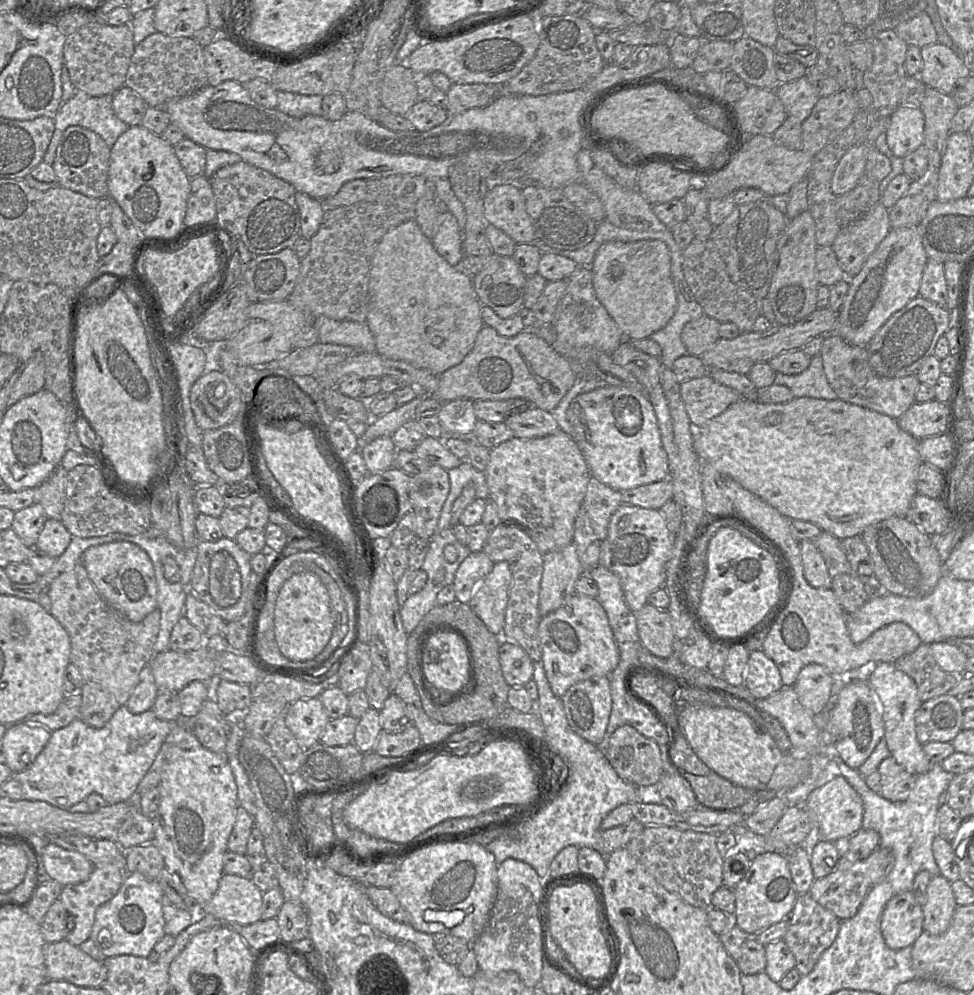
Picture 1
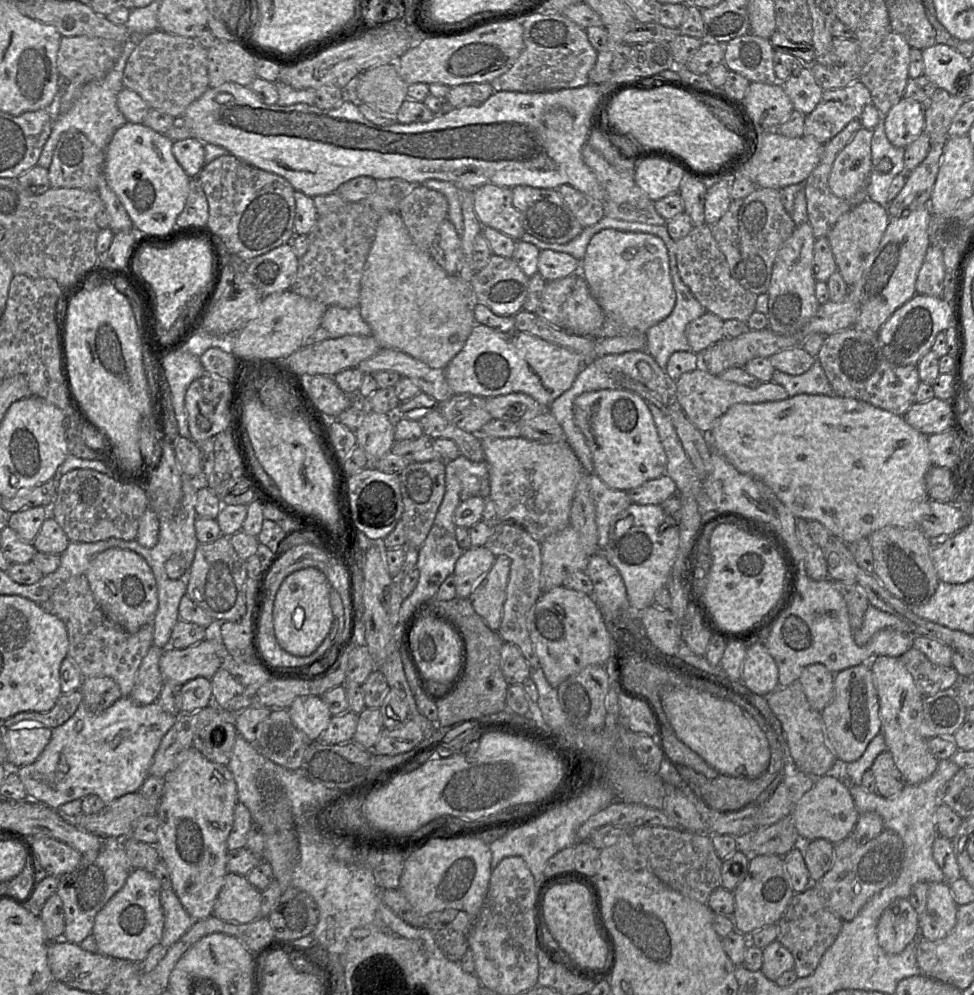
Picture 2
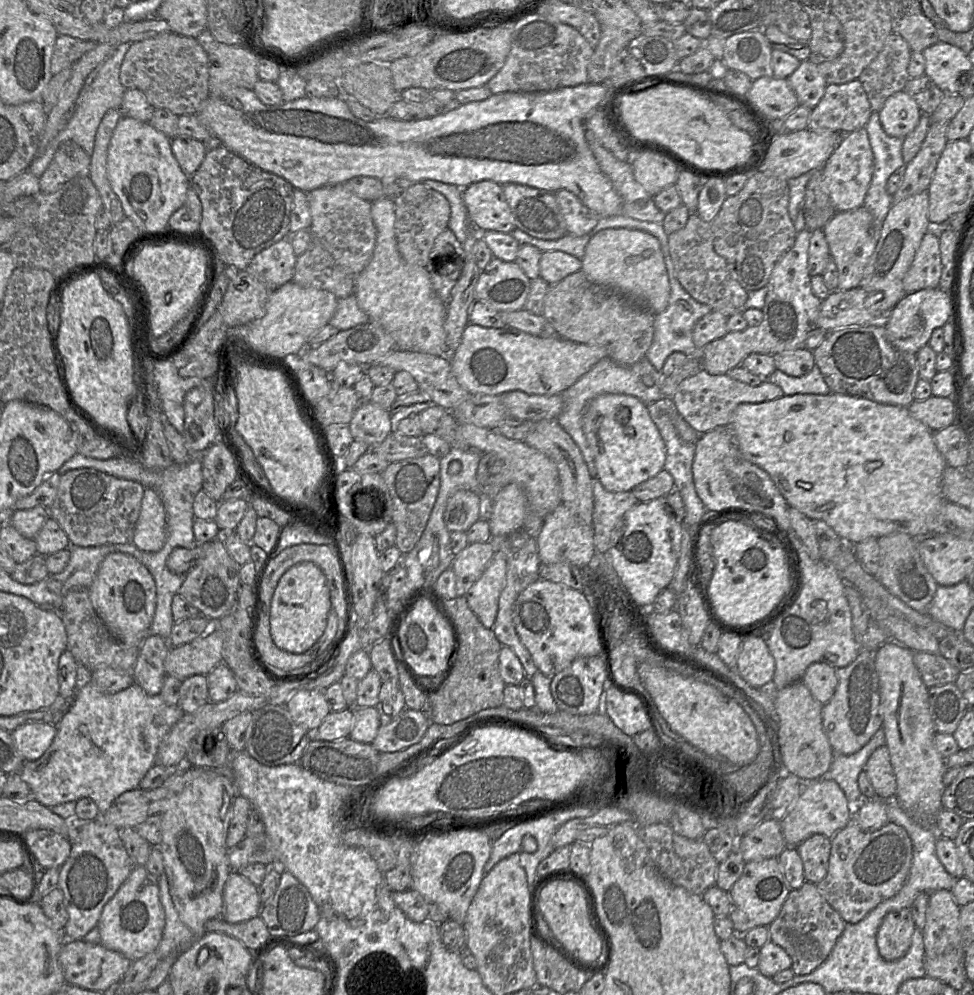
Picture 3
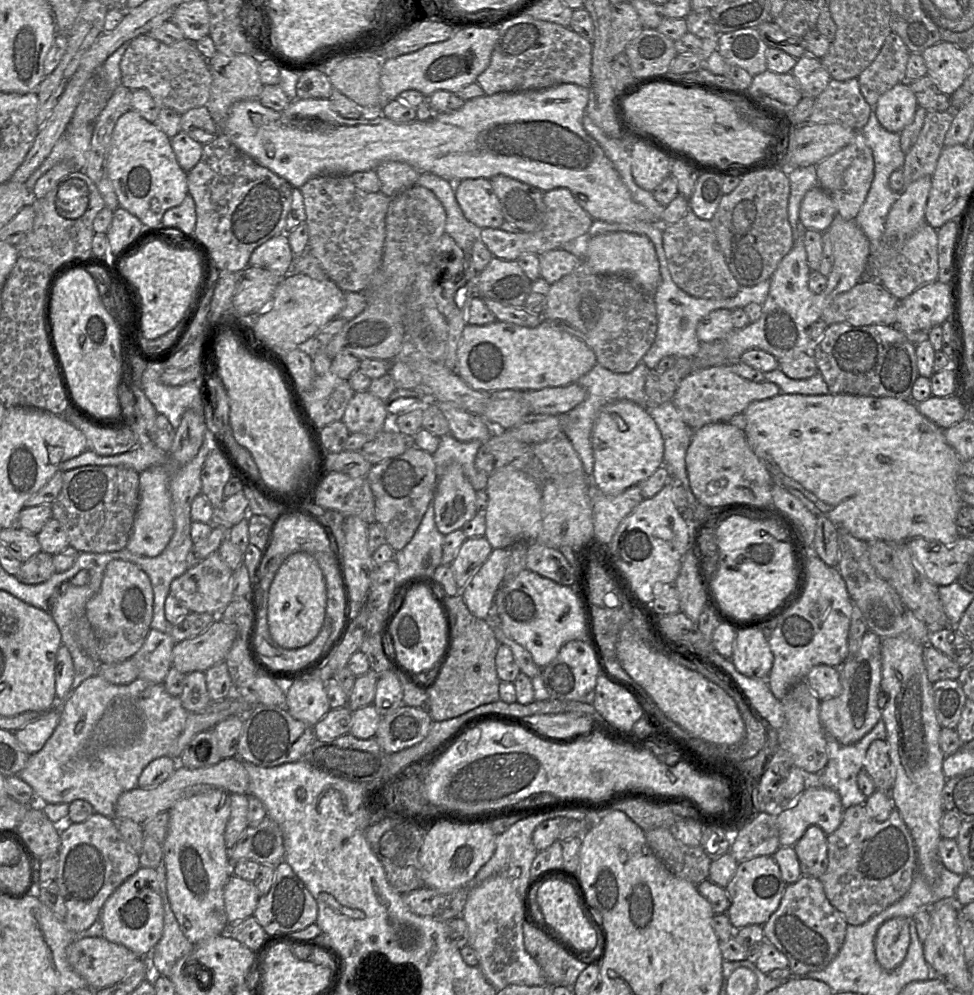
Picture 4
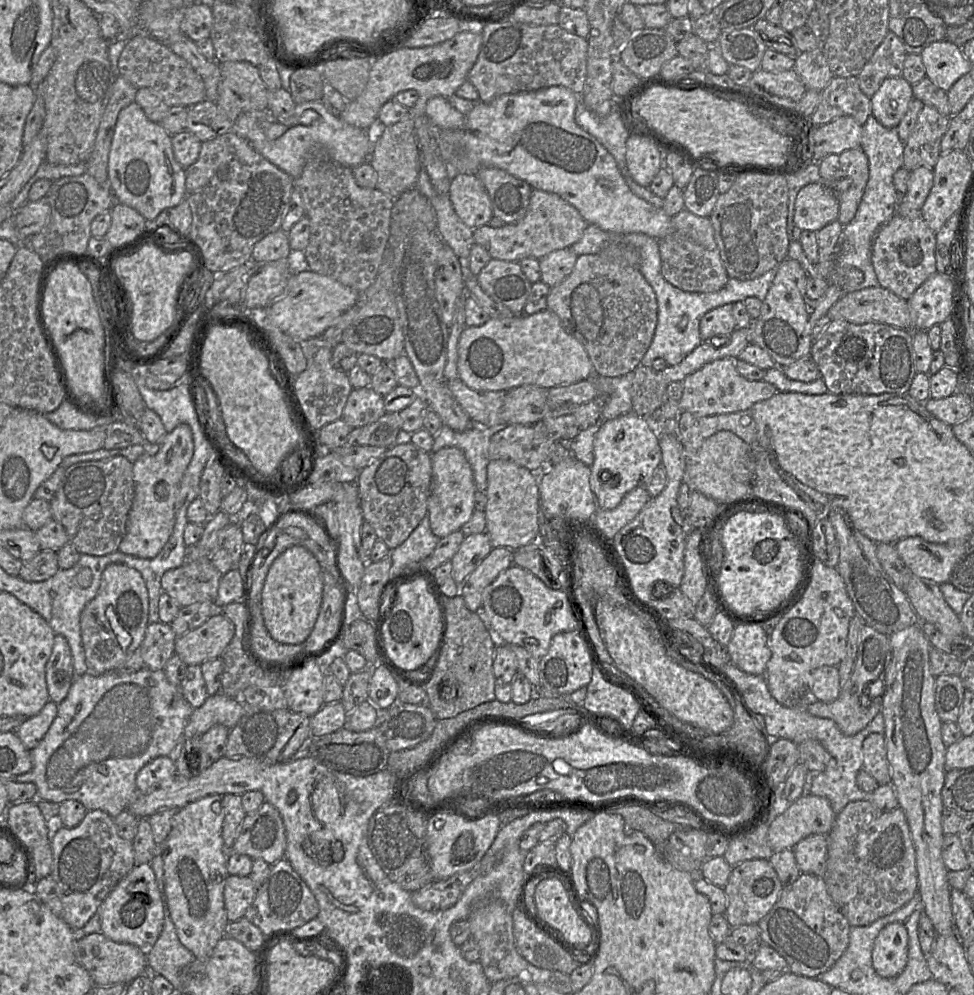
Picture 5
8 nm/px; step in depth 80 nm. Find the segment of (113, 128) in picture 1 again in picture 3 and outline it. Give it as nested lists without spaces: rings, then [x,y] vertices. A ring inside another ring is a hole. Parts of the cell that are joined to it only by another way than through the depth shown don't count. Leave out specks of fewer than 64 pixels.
[[[126,42],[116,46],[114,53],[105,61],[93,82],[81,98],[71,119],[65,128],[49,143],[43,154],[37,154],[28,168],[33,175],[40,178],[52,161],[61,143],[72,140],[91,156],[94,149],[97,128],[109,109],[121,109],[123,94],[126,88],[120,81],[120,69],[123,59],[132,43]]]

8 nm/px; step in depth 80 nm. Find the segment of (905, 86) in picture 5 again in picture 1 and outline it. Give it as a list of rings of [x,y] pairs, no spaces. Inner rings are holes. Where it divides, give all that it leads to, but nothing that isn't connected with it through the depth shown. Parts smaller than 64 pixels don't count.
[[[902,106],[890,116],[886,130],[887,143],[892,153],[904,158],[924,144],[925,116],[916,106]]]

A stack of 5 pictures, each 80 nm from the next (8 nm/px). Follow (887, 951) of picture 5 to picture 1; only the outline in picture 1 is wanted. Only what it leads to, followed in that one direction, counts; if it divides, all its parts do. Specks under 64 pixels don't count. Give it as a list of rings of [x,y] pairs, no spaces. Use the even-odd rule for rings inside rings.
[[[912,891],[892,897],[881,919],[881,933],[886,945],[892,950],[912,947],[924,931],[923,920],[923,908]]]

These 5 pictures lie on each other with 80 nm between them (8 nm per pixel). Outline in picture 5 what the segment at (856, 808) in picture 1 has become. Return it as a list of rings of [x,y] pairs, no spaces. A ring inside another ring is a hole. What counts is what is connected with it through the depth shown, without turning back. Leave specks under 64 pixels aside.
[[[802,795],[770,822],[767,834],[769,845],[773,851],[793,849],[799,841],[811,834],[828,835],[834,825],[836,816],[826,798]]]

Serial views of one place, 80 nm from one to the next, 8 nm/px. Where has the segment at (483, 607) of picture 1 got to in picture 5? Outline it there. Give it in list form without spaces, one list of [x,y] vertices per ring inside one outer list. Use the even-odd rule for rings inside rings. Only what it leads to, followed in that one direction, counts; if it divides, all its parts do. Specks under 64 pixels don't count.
[[[506,547],[493,548],[481,564],[468,576],[461,589],[461,597],[467,607],[477,612],[482,594],[498,575],[514,564],[514,551]]]

